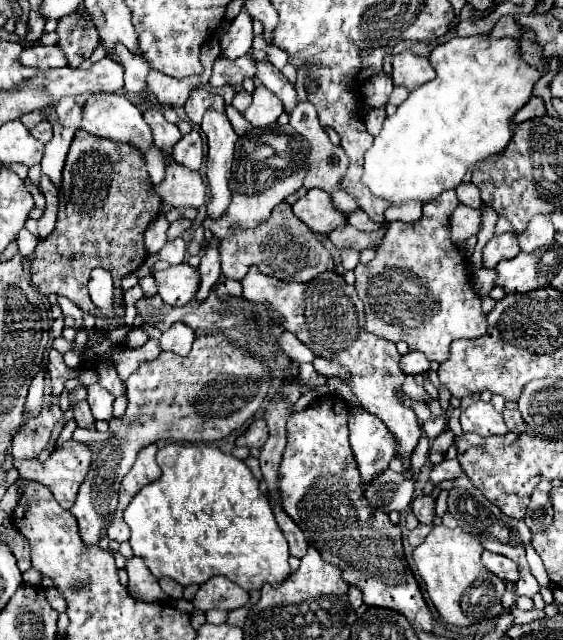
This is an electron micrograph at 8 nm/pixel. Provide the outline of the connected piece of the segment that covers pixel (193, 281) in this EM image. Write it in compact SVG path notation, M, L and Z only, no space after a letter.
M186 262L156 270L154 280L158 284L158 296L168 306L188 304L198 290L198 270Z

